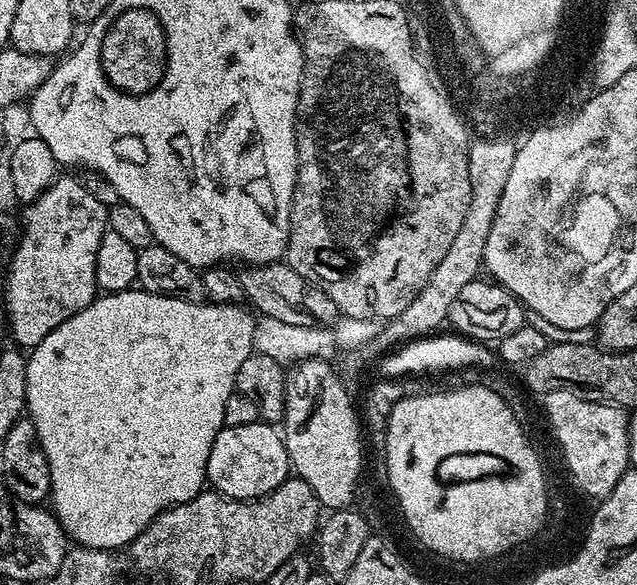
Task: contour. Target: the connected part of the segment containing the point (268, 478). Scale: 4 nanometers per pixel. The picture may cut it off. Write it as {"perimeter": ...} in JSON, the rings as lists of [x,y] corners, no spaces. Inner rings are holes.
{"perimeter":[[[260,421],[253,425],[222,427],[209,449],[207,483],[231,499],[259,499],[280,487],[292,470],[283,436],[272,424]]]}

